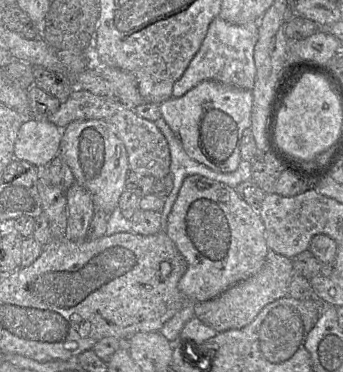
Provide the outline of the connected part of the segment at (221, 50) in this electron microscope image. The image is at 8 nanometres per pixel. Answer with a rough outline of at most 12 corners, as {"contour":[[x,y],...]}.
{"contour":[[216,17],[172,98],[202,81],[252,90],[258,23]]}

